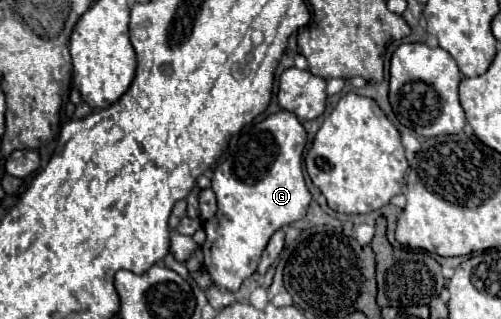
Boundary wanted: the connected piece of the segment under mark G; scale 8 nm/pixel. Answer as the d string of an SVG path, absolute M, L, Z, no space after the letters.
M279 110L267 116L265 120L247 126L247 130L241 132L241 136L235 140L235 146L229 150L227 158L215 168L211 188L217 194L219 210L215 218L205 222L203 226L207 232L207 240L203 244L203 254L205 254L203 266L211 274L215 286L225 288L229 292L237 292L241 282L257 270L261 252L267 246L273 232L305 216L307 206L311 202L311 192L305 186L303 164L301 164L305 142L307 142L307 132L299 122L299 118L289 110Z

